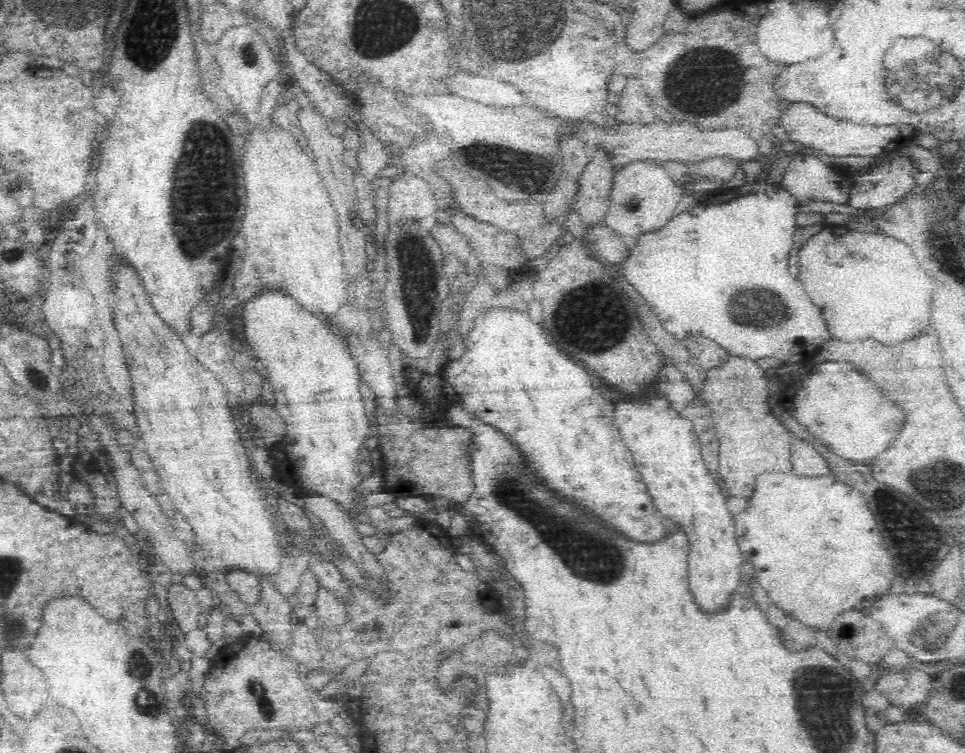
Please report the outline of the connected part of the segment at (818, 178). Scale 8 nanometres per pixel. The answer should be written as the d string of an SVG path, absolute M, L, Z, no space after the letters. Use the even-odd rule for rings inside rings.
M802 156L794 160L794 174L782 179L780 186L803 207L806 200L830 201L838 204L849 202L849 187L832 180L833 169L816 160L816 156ZM826 190L826 192L824 192ZM830 190L834 190L830 194ZM844 190L844 192L840 192Z

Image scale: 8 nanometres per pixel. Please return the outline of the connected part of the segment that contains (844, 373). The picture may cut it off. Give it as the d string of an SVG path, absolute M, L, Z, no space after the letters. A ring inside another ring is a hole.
M822 364L791 400L790 416L814 436L816 442L824 444L828 452L838 458L868 464L882 452L892 448L894 440L902 434L908 424L906 408L886 396L886 392L864 374L858 374L854 364Z

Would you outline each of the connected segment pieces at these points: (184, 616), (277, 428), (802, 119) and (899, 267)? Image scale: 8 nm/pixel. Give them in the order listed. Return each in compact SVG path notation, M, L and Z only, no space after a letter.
M174 583L170 587L168 602L174 618L185 633L196 630L199 622L204 620L205 615L197 592L182 583Z
M261 402L247 406L252 417L251 425L254 428L253 436L267 448L273 448L284 436L282 419L276 408Z
M790 104L782 113L782 126L790 132L794 142L800 142L810 148L818 148L828 156L878 156L888 148L888 144L900 137L898 124L854 124L848 120L834 120L818 112L812 104Z
M834 228L832 232L830 230L822 230L818 232L816 236L812 236L810 240L806 240L800 248L800 260L798 260L798 282L804 286L804 290L808 292L808 296L814 300L814 304L822 310L822 314L826 316L826 322L828 322L828 328L830 332L840 338L840 340L846 340L846 342L854 342L858 338L878 338L878 342L882 344L898 344L910 336L916 336L924 324L928 324L928 304L930 304L930 296L932 296L932 280L930 276L922 270L922 266L918 264L918 258L914 256L912 248L906 246L904 242L896 240L894 236L886 236L886 234L880 234L880 232L858 232L858 230L842 230L842 228Z

